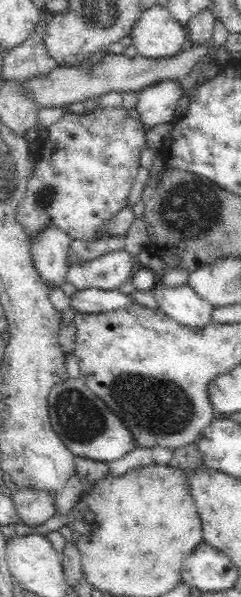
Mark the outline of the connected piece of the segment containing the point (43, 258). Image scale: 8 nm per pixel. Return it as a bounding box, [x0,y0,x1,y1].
[30,226,70,285]

